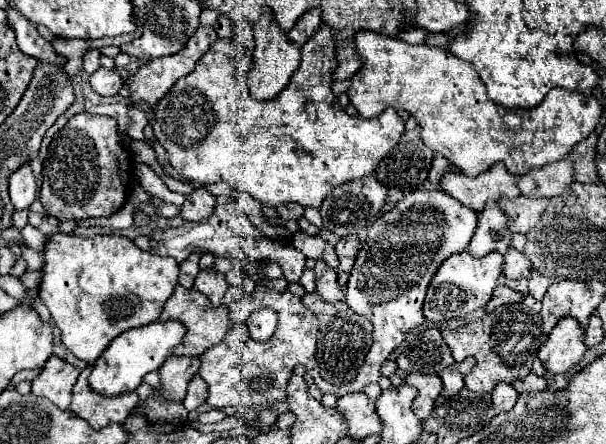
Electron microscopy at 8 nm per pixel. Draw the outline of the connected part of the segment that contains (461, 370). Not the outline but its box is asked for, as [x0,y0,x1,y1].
[441,359,473,397]

